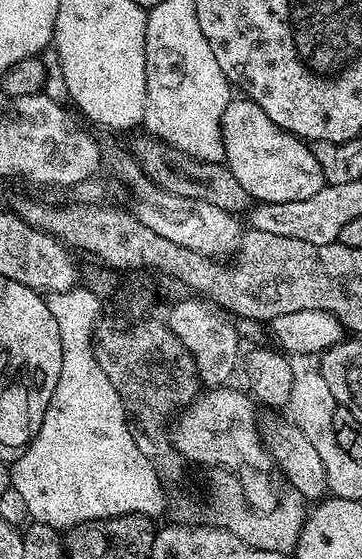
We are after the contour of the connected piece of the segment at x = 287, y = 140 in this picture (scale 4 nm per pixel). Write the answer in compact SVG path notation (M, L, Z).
M232 99L225 107L225 115L221 119L223 142L225 143L225 164L233 171L237 183L245 187L253 195L257 195L262 203L297 203L297 199L309 199L311 193L321 191L325 184L321 175L321 166L313 159L310 144L302 137L294 137L289 131L277 127L257 103L246 99Z

